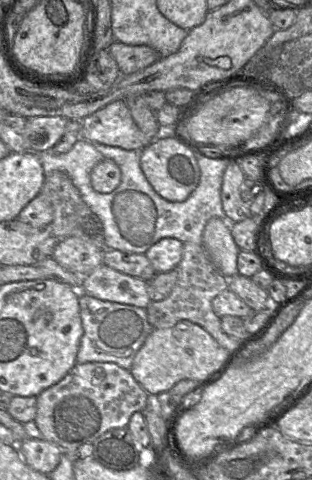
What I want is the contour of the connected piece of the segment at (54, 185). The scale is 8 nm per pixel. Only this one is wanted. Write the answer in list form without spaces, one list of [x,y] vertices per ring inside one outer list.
[[[55,170],[46,174],[39,194],[47,198],[54,210],[54,218],[48,228],[56,238],[60,240],[67,237],[79,237],[98,247],[105,248],[101,220],[84,202],[80,192],[65,172]]]

